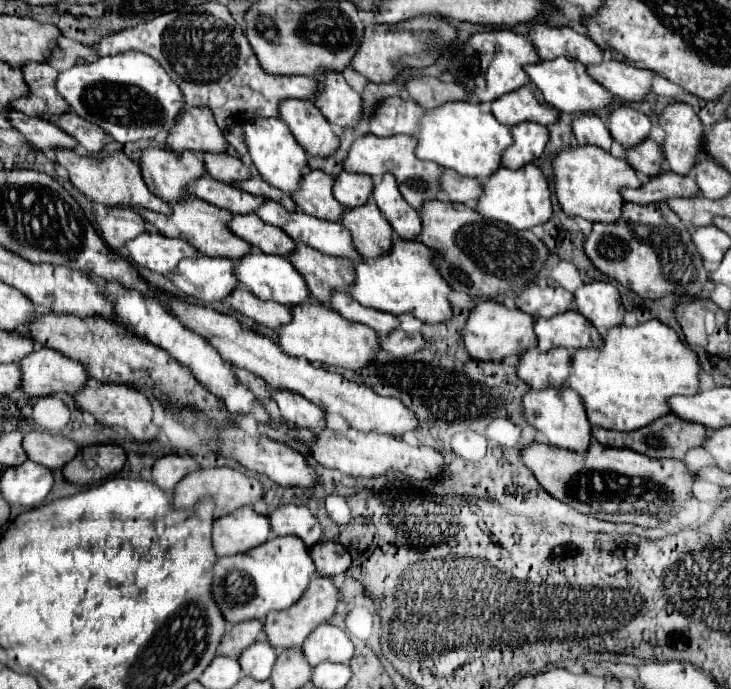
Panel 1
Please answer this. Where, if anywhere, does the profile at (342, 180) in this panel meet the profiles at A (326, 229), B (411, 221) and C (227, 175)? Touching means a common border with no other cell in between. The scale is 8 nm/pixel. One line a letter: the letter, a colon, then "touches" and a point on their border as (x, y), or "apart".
A: apart
B: touches (372, 190)
C: apart

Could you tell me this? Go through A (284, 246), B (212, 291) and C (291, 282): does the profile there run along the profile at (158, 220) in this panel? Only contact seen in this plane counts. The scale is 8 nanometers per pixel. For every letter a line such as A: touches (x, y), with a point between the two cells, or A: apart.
A: touches (236, 234)
B: touches (217, 257)
C: touches (244, 255)

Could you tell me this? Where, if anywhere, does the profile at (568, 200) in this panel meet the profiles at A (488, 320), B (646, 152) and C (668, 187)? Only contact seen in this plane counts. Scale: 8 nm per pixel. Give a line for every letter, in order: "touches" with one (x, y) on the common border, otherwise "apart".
A: apart
B: touches (634, 170)
C: touches (631, 188)

